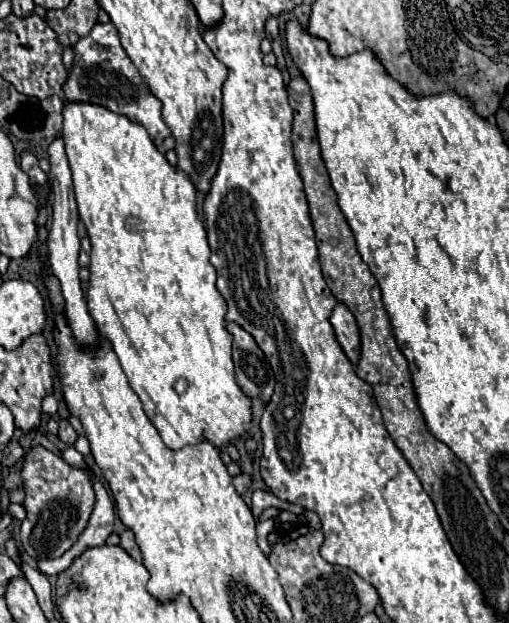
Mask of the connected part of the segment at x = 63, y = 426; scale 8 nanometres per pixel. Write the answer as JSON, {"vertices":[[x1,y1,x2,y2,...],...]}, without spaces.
{"vertices":[[62,419,60,421,60,431,58,431,58,437,60,437,60,441,62,443,66,443,66,445,72,445,74,441,76,441,76,431,74,431,74,427,66,421,66,419]]}

